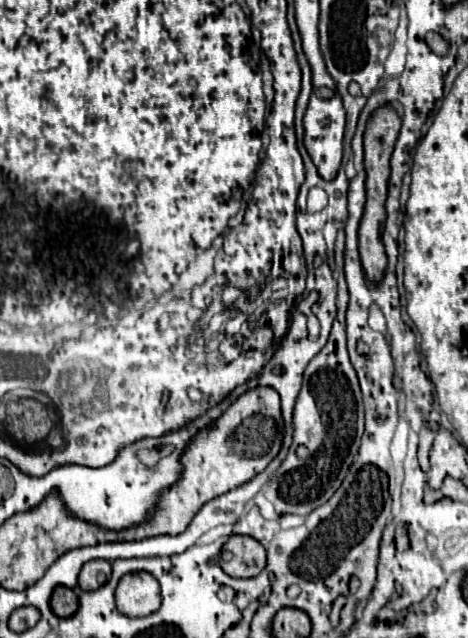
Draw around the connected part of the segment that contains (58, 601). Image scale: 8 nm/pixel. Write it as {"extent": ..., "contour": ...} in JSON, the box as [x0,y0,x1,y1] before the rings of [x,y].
{"extent":[50,586,78,618],"contour":[[[58,586],[58,588],[52,592],[50,606],[52,606],[52,610],[54,610],[56,616],[68,618],[68,616],[72,616],[72,614],[78,610],[78,596],[76,596],[76,592],[74,592],[72,588]]]}

